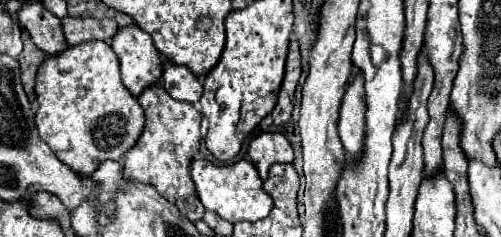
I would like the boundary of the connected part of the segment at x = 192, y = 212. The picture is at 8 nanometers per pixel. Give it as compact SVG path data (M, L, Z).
M161 84L147 86L137 100L145 110L145 128L139 136L139 144L135 144L135 148L127 152L127 156L123 156L125 174L133 180L153 184L157 192L171 204L175 204L179 212L183 212L183 216L187 216L189 220L201 220L205 208L199 202L193 180L189 176L189 162L199 152L201 144L201 112L193 104L177 102L175 98L171 98Z

